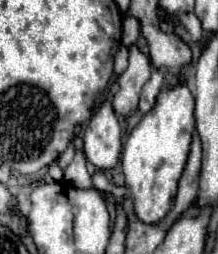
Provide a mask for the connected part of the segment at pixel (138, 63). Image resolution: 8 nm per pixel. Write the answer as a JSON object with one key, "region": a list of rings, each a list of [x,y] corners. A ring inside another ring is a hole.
{"region":[[[137,45],[129,47],[129,65],[125,73],[119,77],[119,91],[113,99],[113,107],[119,115],[133,115],[137,111],[141,87],[147,83],[151,75],[149,57],[139,51]]]}

